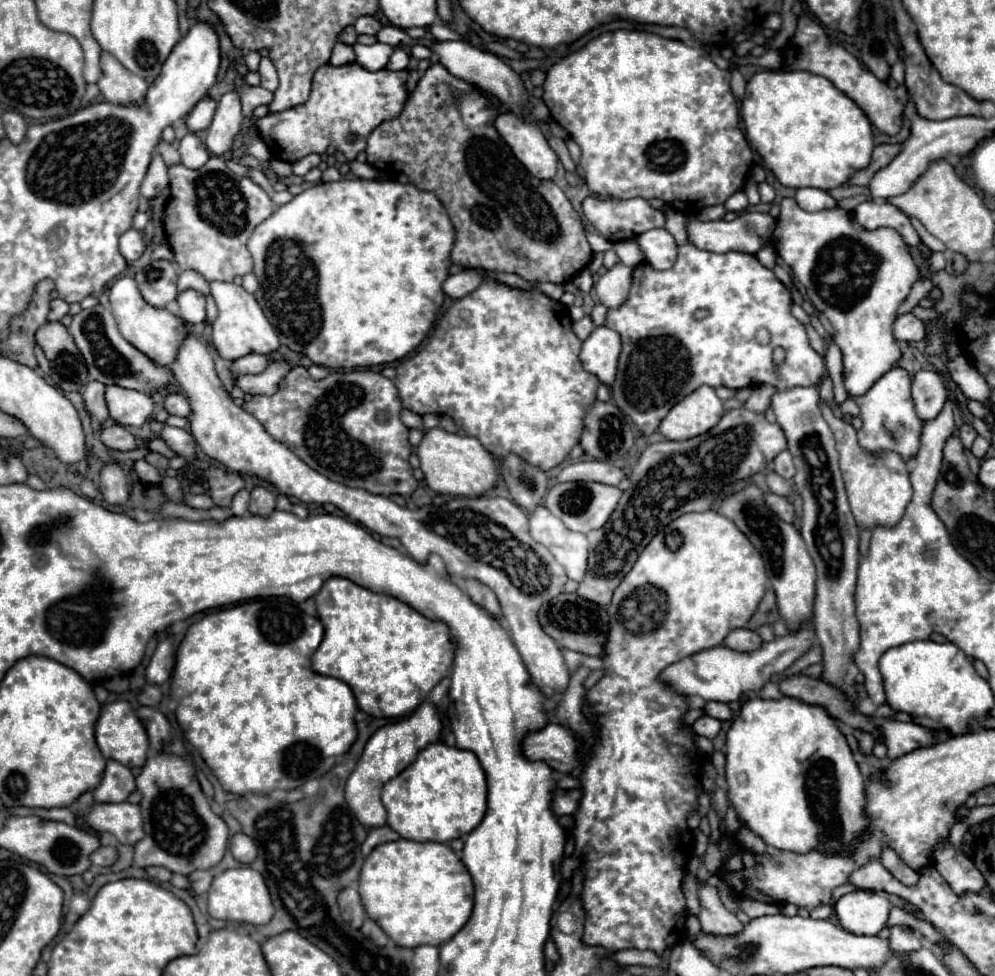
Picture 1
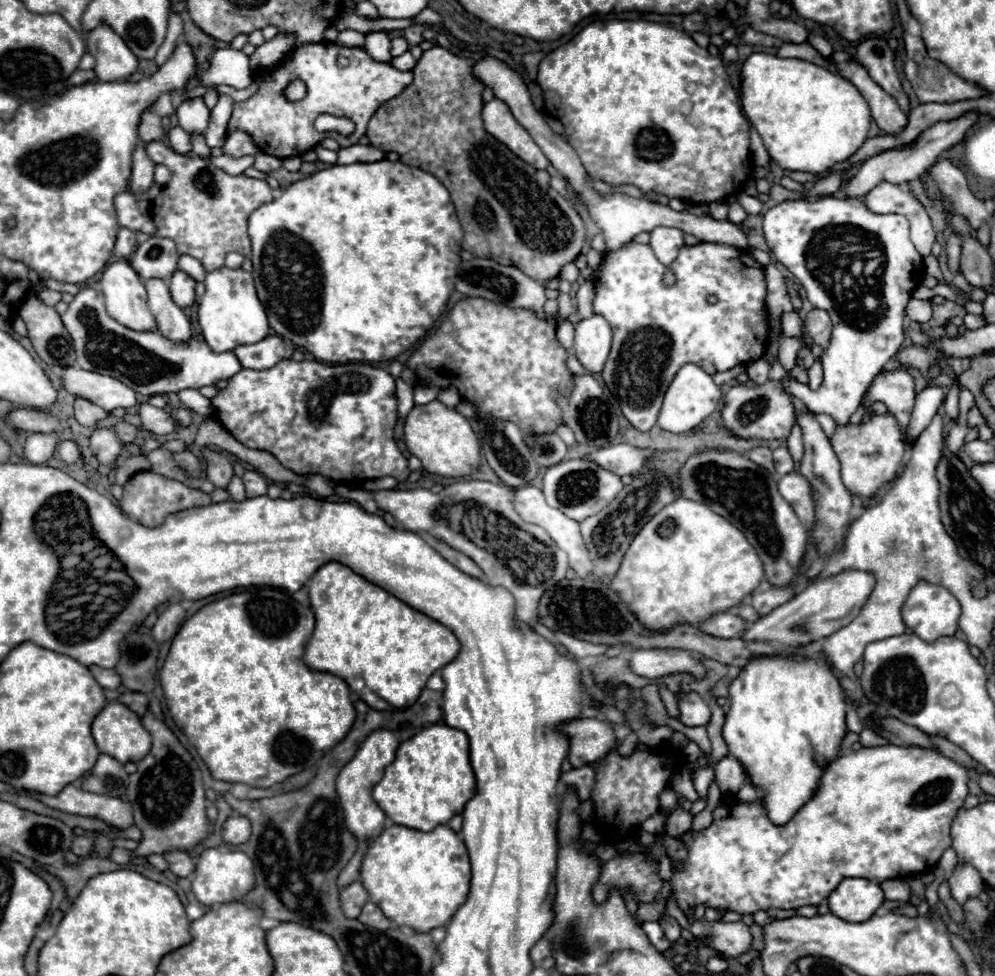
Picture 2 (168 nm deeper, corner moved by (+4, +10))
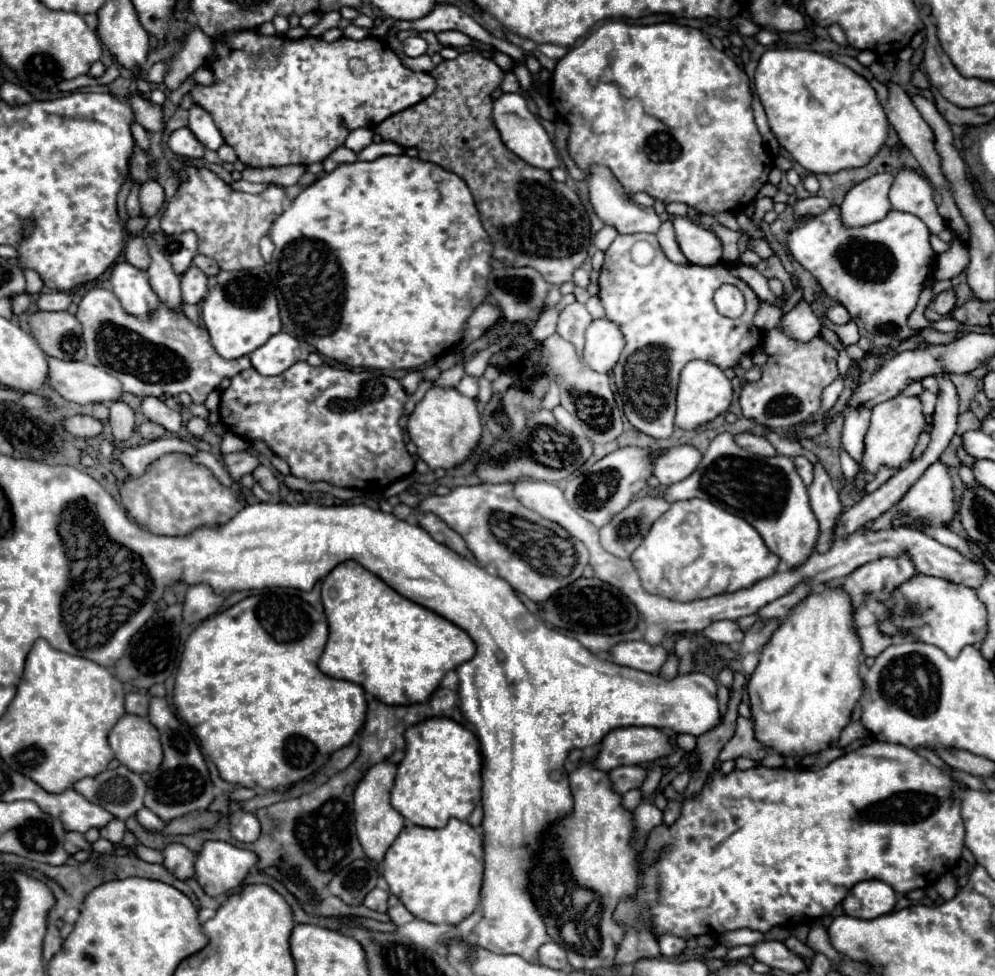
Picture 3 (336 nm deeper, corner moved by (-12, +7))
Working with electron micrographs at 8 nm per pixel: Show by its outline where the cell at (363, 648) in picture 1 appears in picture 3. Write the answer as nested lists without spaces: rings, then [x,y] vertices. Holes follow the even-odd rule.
[[[354,560],[338,564],[322,580],[322,604],[328,616],[330,636],[324,654],[318,660],[318,668],[332,678],[342,678],[360,684],[366,692],[370,692],[388,706],[408,706],[428,702],[432,694],[438,690],[446,672],[472,660],[472,656],[476,654],[474,642],[462,628],[438,616],[436,612],[400,596],[376,574],[372,574]]]

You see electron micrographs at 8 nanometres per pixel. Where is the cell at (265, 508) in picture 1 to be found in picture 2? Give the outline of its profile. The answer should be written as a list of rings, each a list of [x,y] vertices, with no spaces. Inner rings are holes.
[[[246,471],[242,477],[244,485],[246,485],[246,497],[258,497],[258,495],[266,495],[268,489],[268,481],[262,473],[258,471]]]

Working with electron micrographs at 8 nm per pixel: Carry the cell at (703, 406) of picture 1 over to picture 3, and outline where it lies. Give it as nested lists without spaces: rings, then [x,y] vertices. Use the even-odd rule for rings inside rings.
[[[692,360],[684,366],[680,374],[680,386],[678,386],[678,410],[676,410],[676,426],[682,430],[696,430],[704,426],[706,422],[714,420],[716,416],[724,414],[730,408],[732,402],[732,384],[724,376],[724,372],[704,360]]]

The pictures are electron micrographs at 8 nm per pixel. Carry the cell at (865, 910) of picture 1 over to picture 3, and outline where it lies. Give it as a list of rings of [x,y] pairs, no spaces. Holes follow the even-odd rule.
[[[880,880],[858,882],[842,902],[848,916],[862,920],[874,920],[878,916],[890,914],[894,910],[894,904],[896,892]]]

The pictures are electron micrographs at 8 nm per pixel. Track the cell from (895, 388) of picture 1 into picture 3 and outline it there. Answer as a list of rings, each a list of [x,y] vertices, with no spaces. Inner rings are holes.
[[[924,390],[924,392],[920,394],[920,402],[922,402],[922,408],[924,408],[924,416],[926,416],[926,420],[930,422],[932,414],[934,414],[934,404],[936,404],[936,394],[932,394],[930,390]]]

